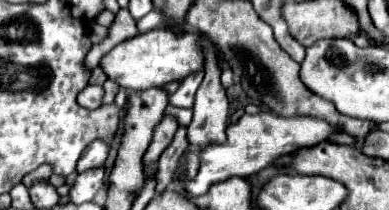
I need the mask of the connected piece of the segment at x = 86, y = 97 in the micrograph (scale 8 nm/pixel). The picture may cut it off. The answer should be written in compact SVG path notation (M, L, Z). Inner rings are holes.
M87 86L79 96L77 96L77 102L83 106L83 108L89 108L89 110L95 110L103 104L103 88L101 86Z

